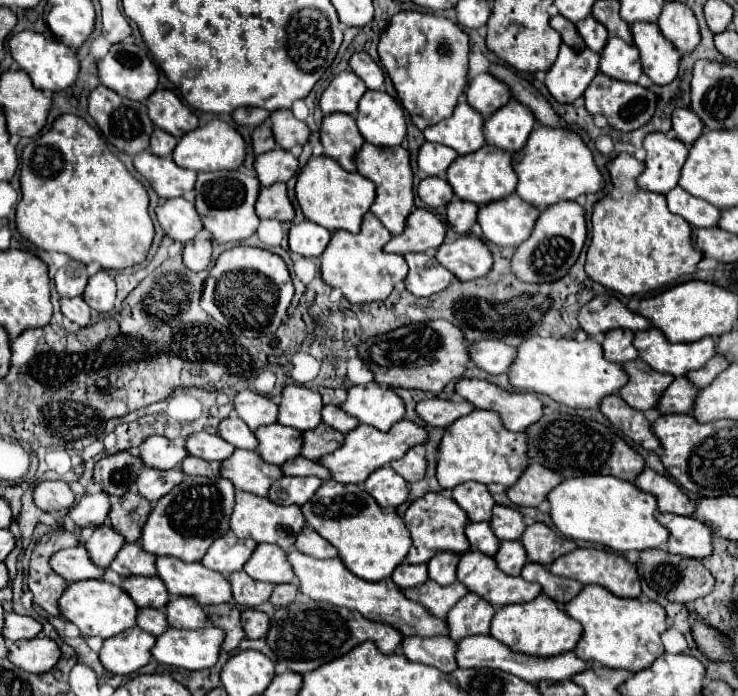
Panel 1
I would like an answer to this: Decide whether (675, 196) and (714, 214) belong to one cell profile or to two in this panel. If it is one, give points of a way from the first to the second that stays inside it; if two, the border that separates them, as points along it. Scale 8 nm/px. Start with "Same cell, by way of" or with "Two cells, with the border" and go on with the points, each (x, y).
Same cell, by way of (675, 206), (709, 219)

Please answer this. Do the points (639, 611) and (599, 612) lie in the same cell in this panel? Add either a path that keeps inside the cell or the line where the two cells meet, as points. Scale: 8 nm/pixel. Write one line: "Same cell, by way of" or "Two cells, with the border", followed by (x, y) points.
Same cell, by way of (630, 620)

